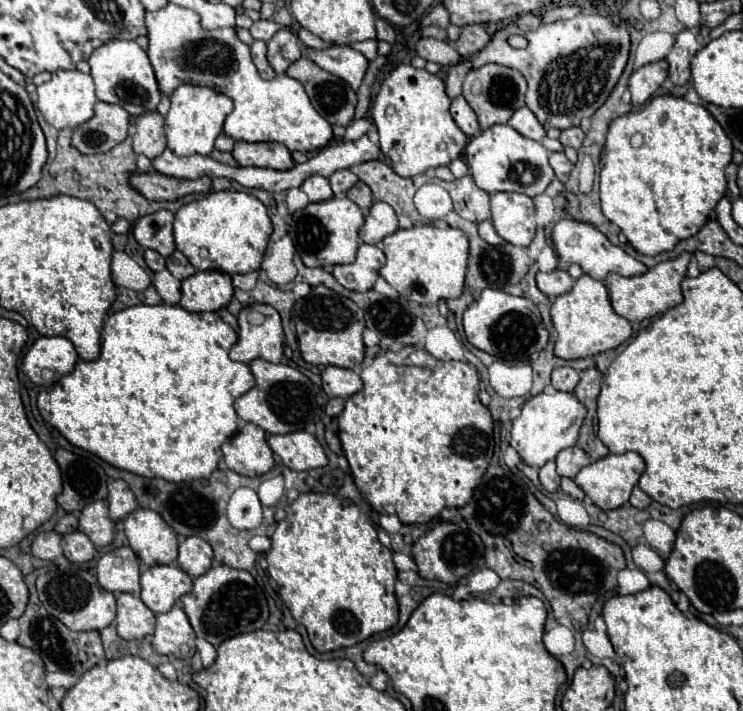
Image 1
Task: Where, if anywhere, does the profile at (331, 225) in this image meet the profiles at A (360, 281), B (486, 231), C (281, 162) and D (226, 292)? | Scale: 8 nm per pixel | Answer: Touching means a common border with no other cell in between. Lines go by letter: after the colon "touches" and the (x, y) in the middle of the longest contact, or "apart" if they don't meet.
A: touches (350, 262)
B: apart
C: apart
D: apart

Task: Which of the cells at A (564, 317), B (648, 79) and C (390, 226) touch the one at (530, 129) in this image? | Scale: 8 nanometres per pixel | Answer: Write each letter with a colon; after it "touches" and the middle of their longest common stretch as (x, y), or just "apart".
A: apart
B: apart
C: apart

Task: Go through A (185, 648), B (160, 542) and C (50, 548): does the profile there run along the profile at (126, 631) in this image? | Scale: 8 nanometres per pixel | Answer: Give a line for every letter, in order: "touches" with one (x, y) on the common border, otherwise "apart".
A: touches (154, 626)
B: apart
C: apart

